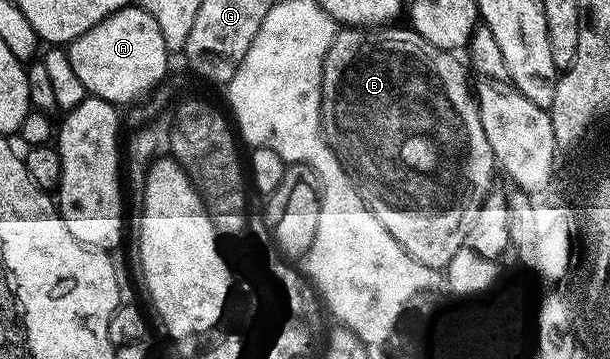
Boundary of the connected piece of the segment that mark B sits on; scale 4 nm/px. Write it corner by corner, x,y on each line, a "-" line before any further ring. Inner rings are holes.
383,25
381,27
348,27
343,26
341,30
337,32
332,41
332,45
328,49
328,53
324,57
324,65
322,66
322,135
326,138
326,144
332,149
332,153
336,153
336,157
340,161
340,165
348,173
350,178
350,183
358,192
360,197
368,205
368,209
372,209
372,213
376,217
376,221
380,221
380,225
384,225
384,229
388,229
388,233
392,233
392,237
396,237
396,241
400,241
402,248
406,250
412,257
416,257
416,261
420,261
420,265
428,265
435,269
445,269
449,262
452,261
452,257
455,256
456,251
464,243
468,231
472,228
473,221
476,217
477,211
480,209
483,201
486,199
487,195
492,191
492,185
490,181
496,174
496,164
494,160
494,155
491,145
488,145
488,140
484,135
484,128
480,123
480,113
478,112
478,101
475,98
475,92
472,90
472,81
466,76
468,74
467,68
464,66
462,68
462,63
457,58
457,54
451,53
449,51
442,51
436,45
432,45
428,41
424,41
420,37
420,33
416,33
409,26
403,25
403,27
398,27
399,25

